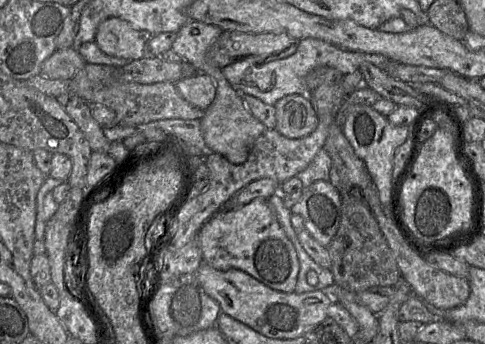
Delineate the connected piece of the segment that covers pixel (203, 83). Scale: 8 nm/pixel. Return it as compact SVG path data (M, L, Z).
M198 72L187 76L174 85L187 102L203 111L206 111L215 98L215 83L211 76L205 73Z

